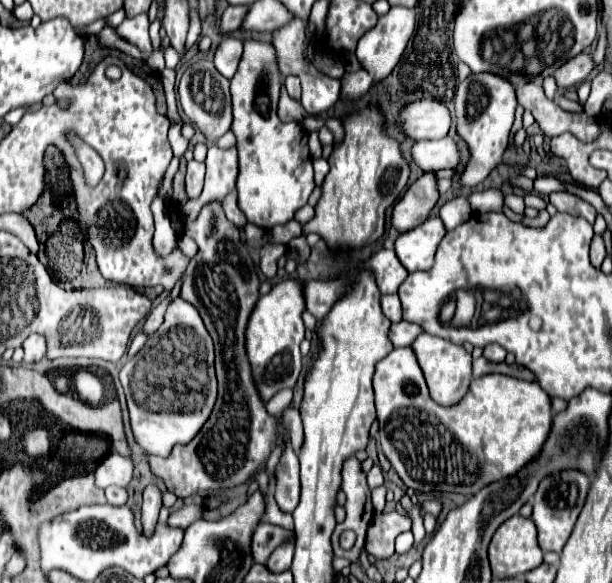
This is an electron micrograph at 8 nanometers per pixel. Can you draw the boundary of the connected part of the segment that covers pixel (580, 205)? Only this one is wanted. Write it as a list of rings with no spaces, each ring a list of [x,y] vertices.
[[[556,191],[556,193],[550,193],[548,195],[550,203],[560,211],[560,213],[570,213],[570,215],[580,215],[584,217],[588,223],[594,223],[594,217],[596,217],[596,209],[586,203],[584,199],[568,193],[568,191]]]

